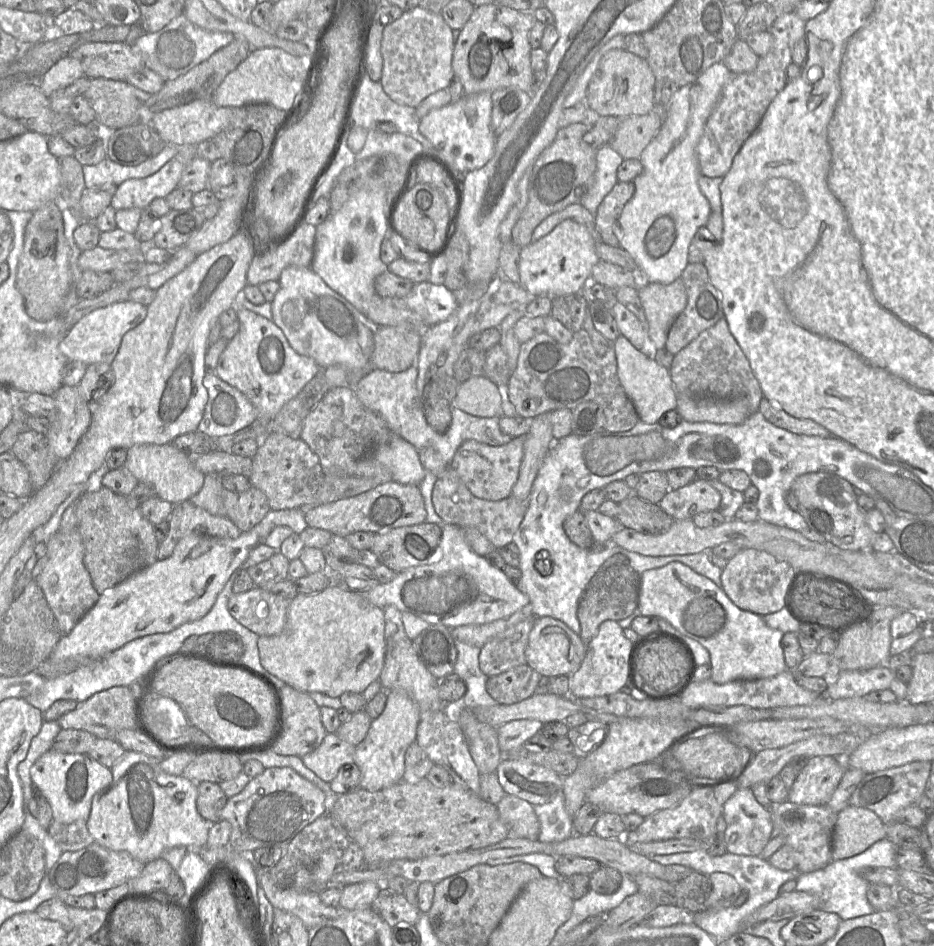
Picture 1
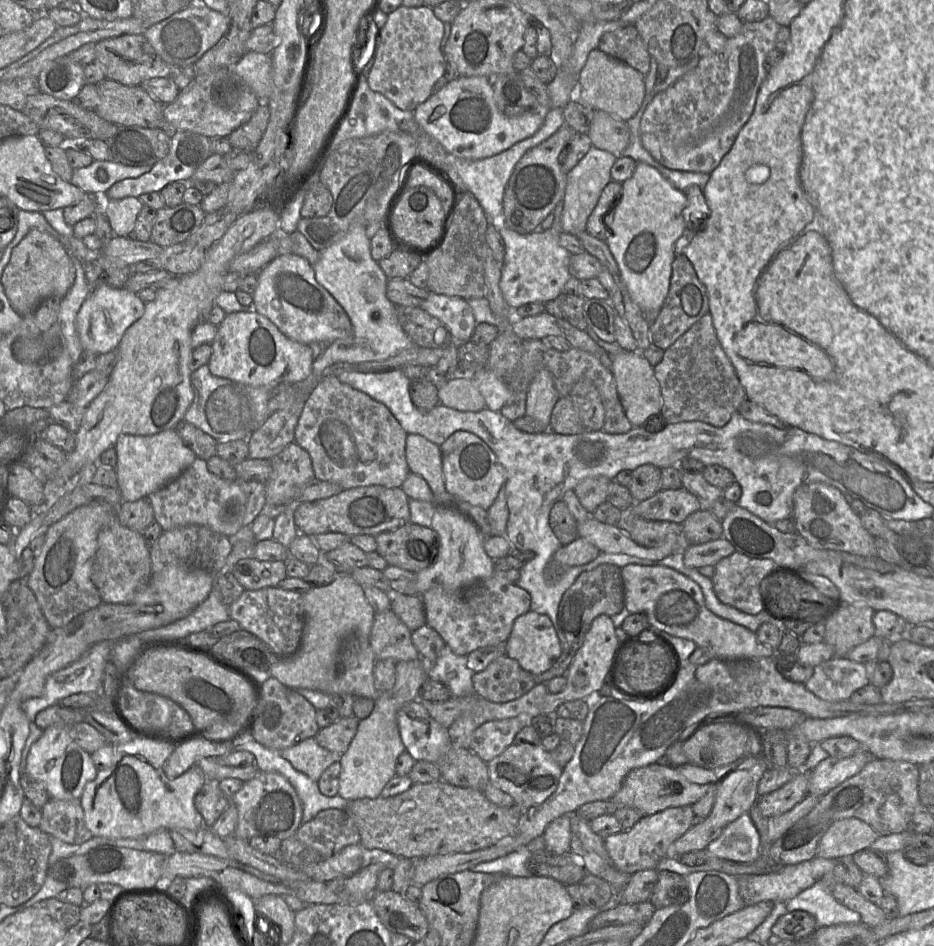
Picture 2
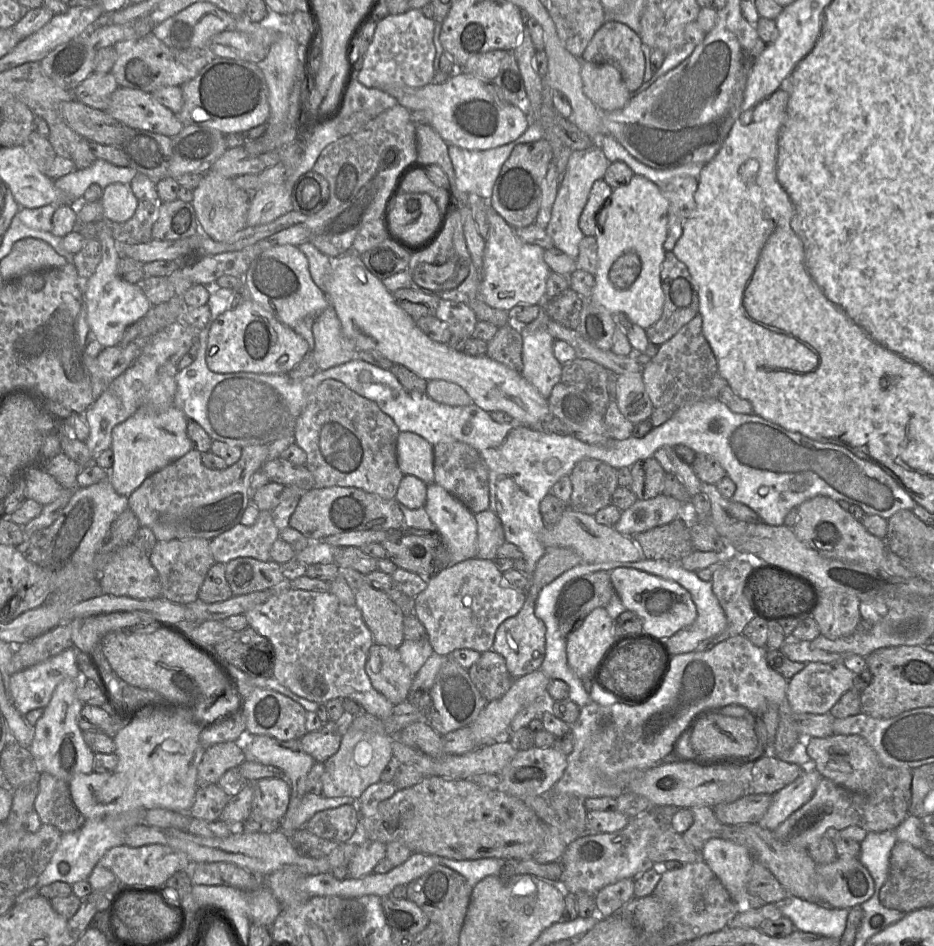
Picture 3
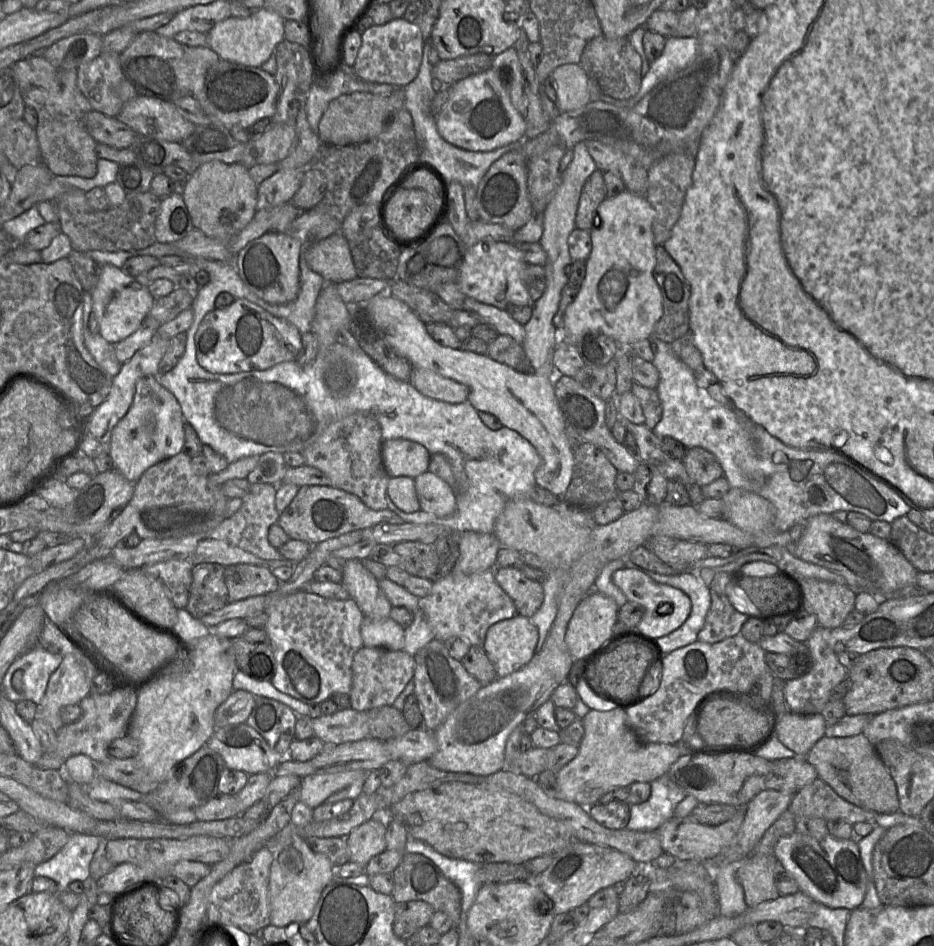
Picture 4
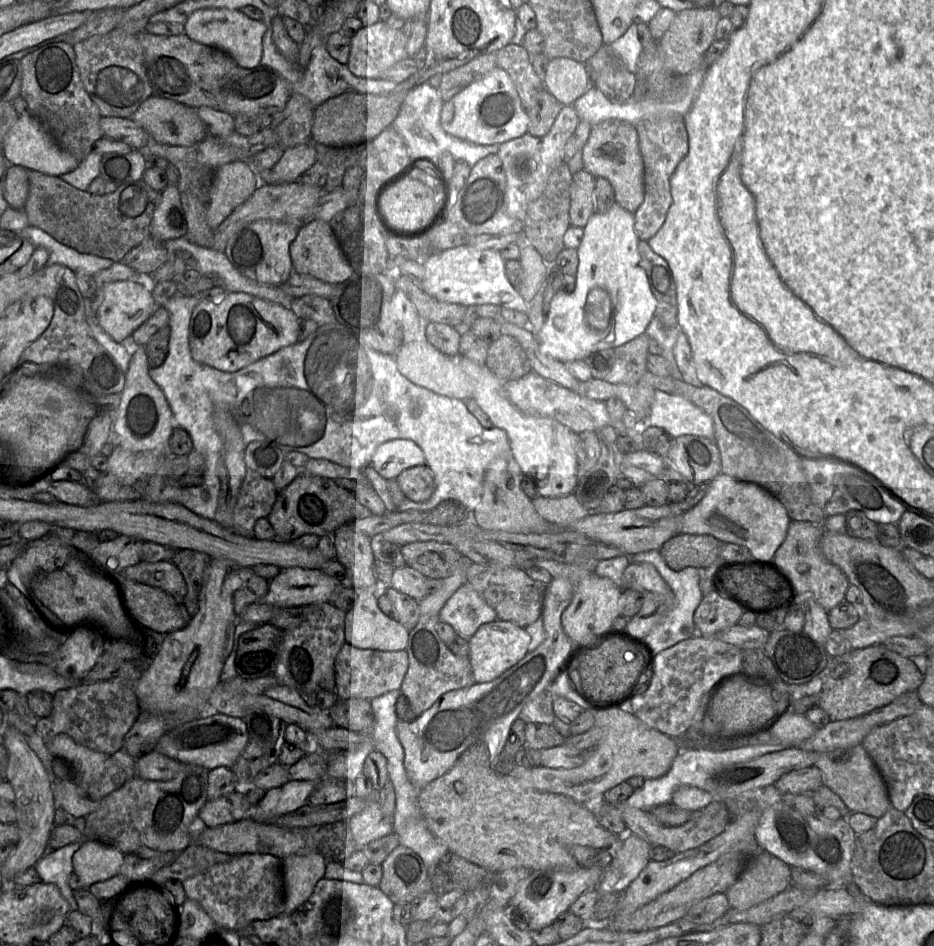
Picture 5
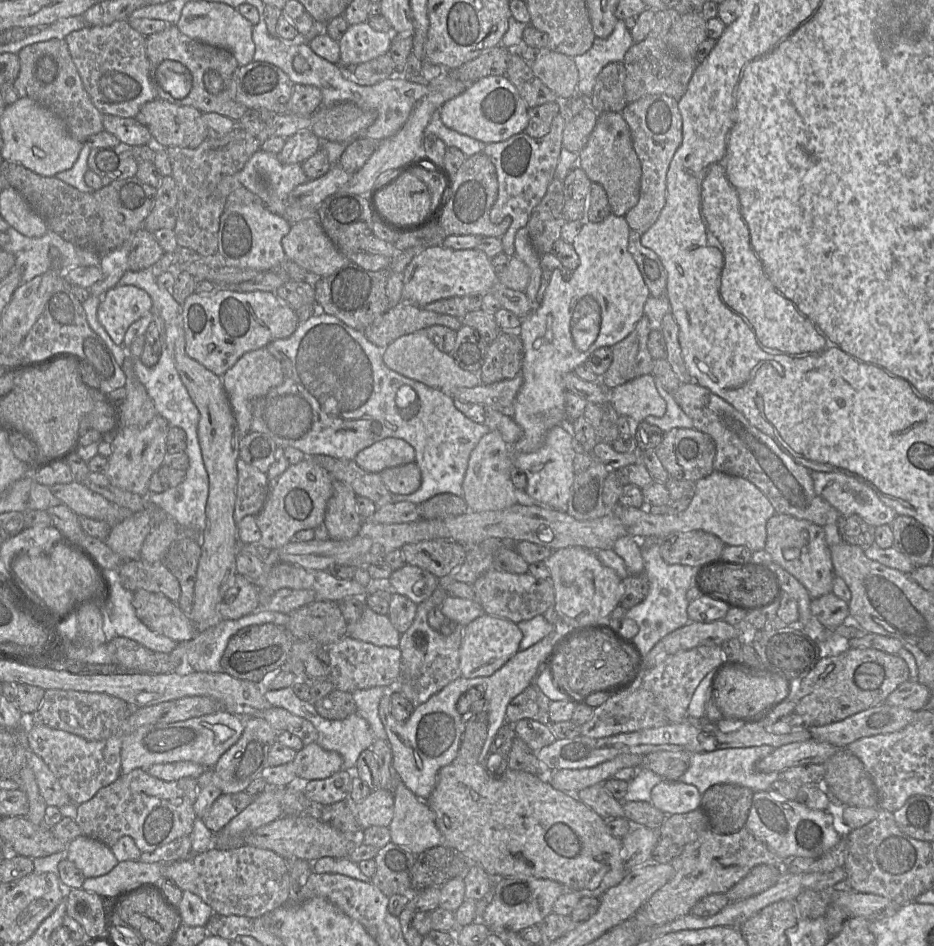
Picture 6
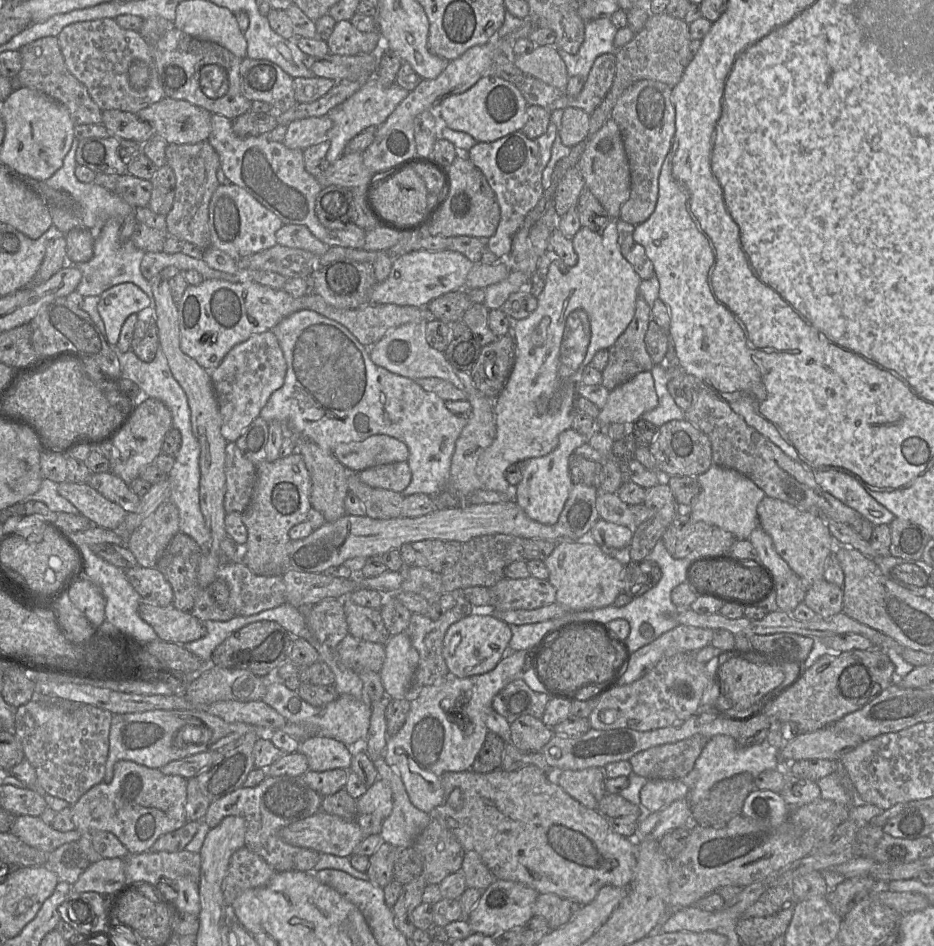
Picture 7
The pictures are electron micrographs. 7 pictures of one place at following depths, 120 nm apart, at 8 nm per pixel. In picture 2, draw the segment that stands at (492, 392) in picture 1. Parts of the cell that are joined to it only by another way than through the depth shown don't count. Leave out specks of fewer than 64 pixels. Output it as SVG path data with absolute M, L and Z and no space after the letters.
M455 378L438 388L439 403L461 412L478 412L486 408L485 399L471 378Z

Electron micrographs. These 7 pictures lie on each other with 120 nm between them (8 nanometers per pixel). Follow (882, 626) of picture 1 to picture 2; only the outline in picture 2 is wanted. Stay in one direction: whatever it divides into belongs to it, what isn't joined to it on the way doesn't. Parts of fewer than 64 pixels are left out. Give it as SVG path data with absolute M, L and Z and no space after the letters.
M840 603L824 621L824 641L832 648L834 657L846 657L853 648L875 636L874 613L867 606Z

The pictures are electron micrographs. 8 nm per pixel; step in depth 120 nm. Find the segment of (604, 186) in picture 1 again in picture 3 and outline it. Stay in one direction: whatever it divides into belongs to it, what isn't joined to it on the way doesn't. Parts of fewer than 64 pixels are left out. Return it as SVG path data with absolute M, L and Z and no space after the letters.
M598 145L584 150L574 150L569 158L552 207L546 232L552 238L554 248L563 251L572 258L577 257L579 244L585 236L579 227L579 218L588 201L594 182L604 178L609 165L610 161Z

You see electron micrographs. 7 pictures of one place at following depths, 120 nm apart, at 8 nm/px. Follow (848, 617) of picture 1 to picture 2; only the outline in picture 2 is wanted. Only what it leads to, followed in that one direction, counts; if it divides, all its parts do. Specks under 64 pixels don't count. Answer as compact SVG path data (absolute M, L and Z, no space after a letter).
M782 568L768 575L761 584L761 594L764 601L764 610L772 617L782 622L802 620L811 623L820 623L838 608L841 601L833 599L813 585L795 576Z

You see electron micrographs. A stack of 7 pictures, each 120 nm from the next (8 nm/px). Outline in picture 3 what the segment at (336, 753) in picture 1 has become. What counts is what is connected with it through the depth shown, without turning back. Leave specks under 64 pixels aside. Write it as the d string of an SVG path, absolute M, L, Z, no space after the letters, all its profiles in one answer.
M246 730L235 743L243 750L245 761L281 769L293 794L306 794L306 776L316 761L302 749L300 740L281 741L269 736L251 734Z

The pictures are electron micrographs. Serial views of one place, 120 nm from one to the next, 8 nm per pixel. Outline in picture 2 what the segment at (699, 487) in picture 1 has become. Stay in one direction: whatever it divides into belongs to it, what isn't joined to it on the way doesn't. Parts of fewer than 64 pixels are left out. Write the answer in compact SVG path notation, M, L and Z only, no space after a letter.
M683 487L660 490L652 497L633 503L633 510L641 517L682 525L694 512L700 510L698 498Z

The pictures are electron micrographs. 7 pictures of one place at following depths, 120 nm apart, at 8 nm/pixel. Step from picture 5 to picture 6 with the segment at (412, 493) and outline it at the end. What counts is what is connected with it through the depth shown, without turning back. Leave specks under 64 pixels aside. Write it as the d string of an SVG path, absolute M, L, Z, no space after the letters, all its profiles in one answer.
M414 462L385 469L378 475L392 495L412 494L421 485L421 472Z

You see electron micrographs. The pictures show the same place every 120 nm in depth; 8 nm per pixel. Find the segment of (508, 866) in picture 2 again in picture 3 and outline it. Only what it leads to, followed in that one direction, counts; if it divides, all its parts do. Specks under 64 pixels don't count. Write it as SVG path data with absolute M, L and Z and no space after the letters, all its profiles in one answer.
M438 856L440 864L445 865L457 873L475 887L480 881L489 876L500 875L501 869L506 860L500 858L481 858L455 860Z

